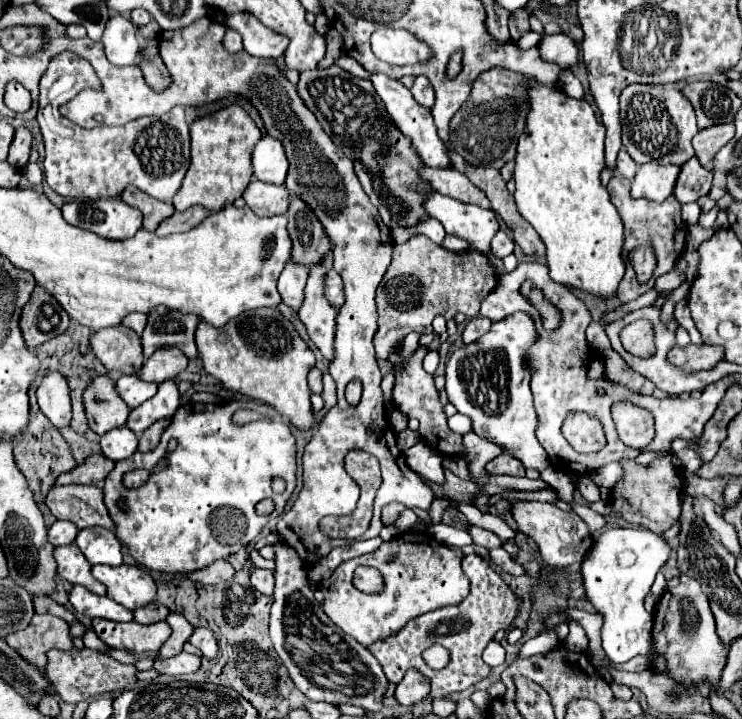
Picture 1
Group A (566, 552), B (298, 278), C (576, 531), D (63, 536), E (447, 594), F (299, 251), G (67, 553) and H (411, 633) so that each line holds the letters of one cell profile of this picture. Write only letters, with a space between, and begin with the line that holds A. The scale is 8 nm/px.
A C
B
D
E
F
G
H

